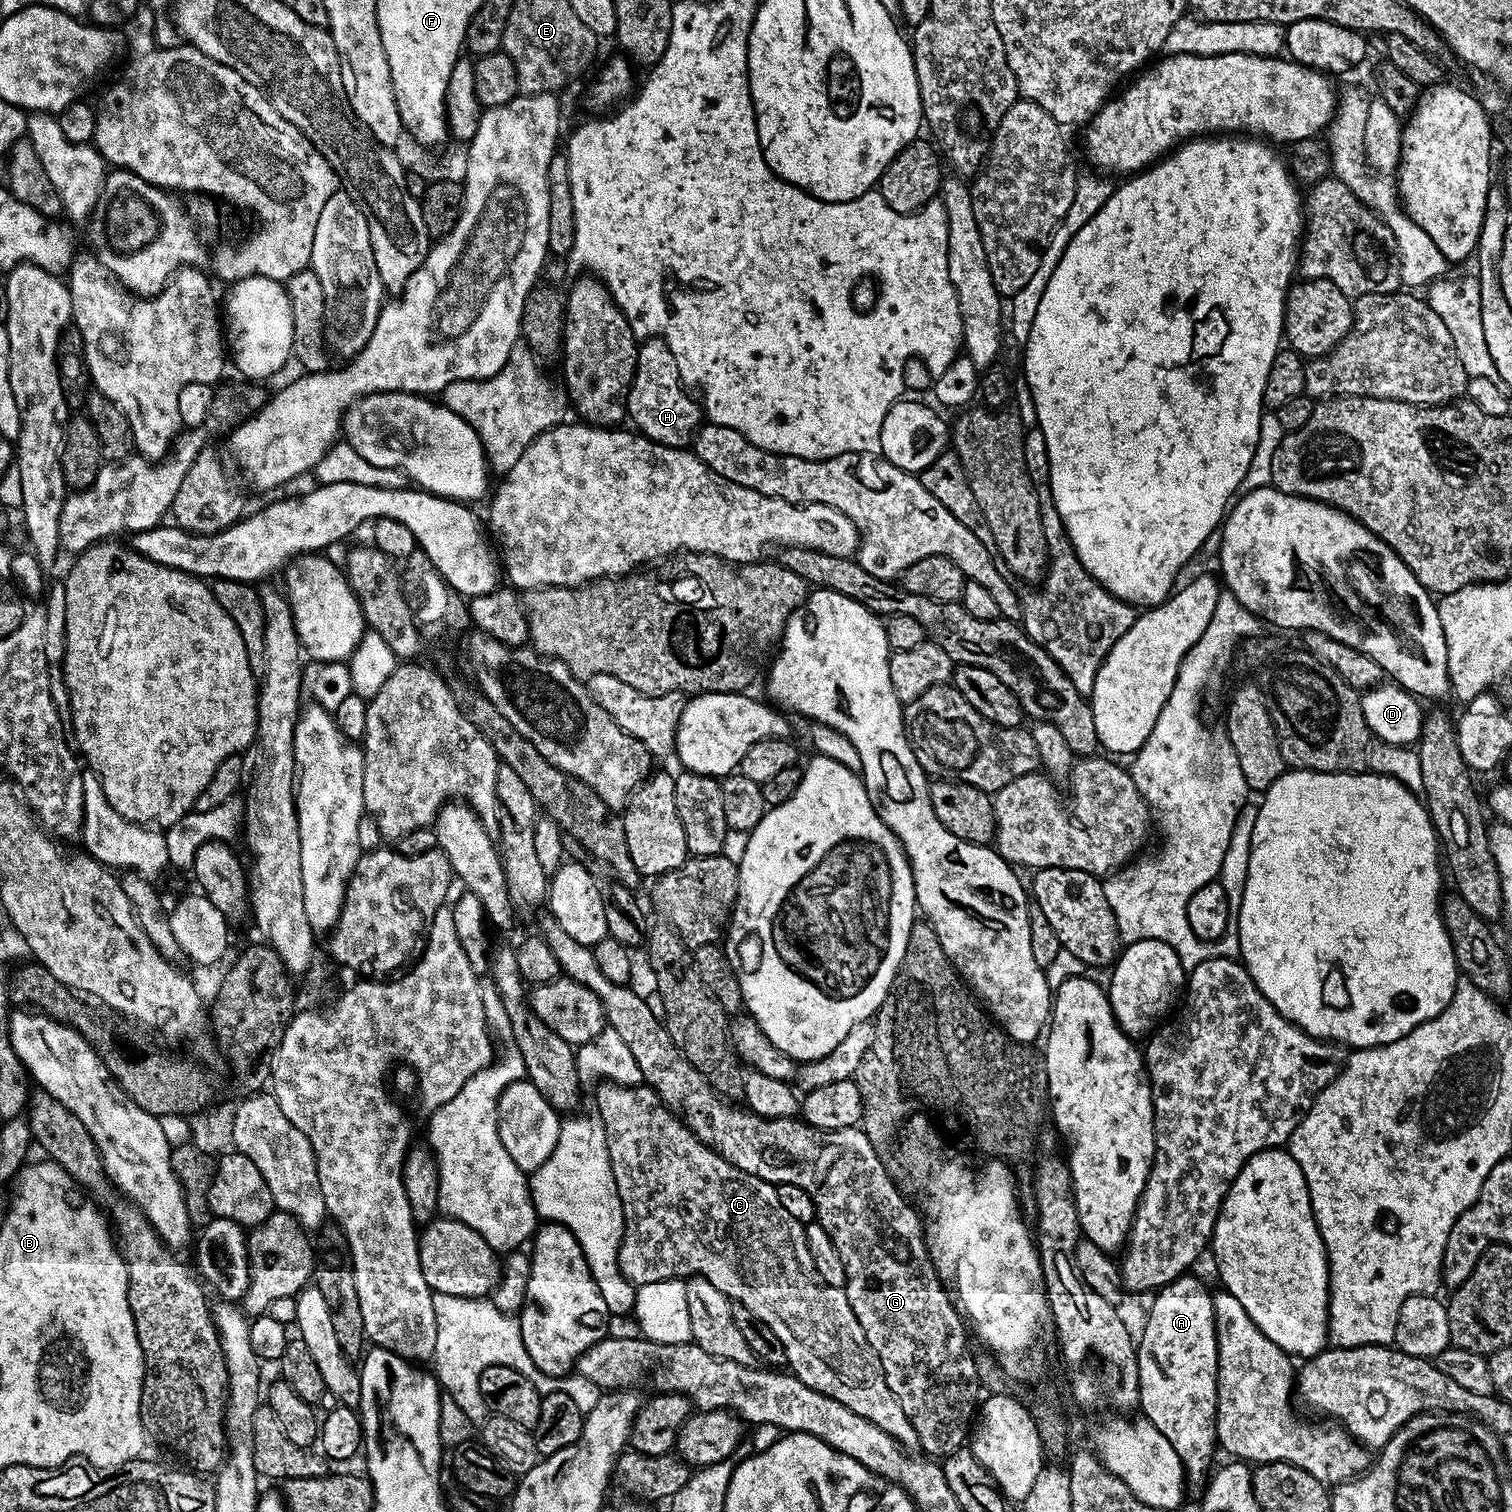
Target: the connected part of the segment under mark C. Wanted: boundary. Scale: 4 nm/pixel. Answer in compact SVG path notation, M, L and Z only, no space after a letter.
M611 1082L601 1083L600 1086L601 1088L596 1092L596 1108L600 1111L598 1119L606 1138L606 1150L614 1174L614 1186L618 1186L618 1198L622 1202L622 1214L624 1215L624 1237L618 1250L618 1266L625 1280L631 1280L637 1286L662 1282L673 1277L692 1278L697 1276L701 1280L708 1280L710 1286L718 1286L718 1290L722 1290L722 1294L726 1294L729 1300L746 1306L746 1310L750 1310L750 1314L758 1314L758 1318L762 1318L762 1322L766 1322L766 1326L770 1326L770 1330L774 1330L774 1334L778 1334L778 1339L782 1341L784 1353L788 1359L787 1367L790 1369L791 1375L797 1376L806 1386L842 1402L842 1406L854 1410L854 1414L874 1422L874 1426L886 1430L886 1434L893 1436L902 1447L909 1450L919 1449L918 1434L914 1430L914 1426L910 1426L910 1418L906 1418L906 1410L902 1410L898 1398L894 1398L884 1377L882 1362L876 1351L870 1346L870 1342L866 1342L866 1334L846 1298L844 1289L830 1286L824 1281L822 1274L818 1274L818 1270L814 1266L814 1258L810 1254L810 1246L806 1242L805 1225L799 1224L787 1210L782 1210L782 1202L778 1202L776 1185L766 1182L763 1176L746 1174L730 1162L723 1160L715 1150L701 1142L684 1125L683 1119L677 1113L673 1112L667 1104L661 1102L660 1095L654 1089L647 1086L625 1086Z

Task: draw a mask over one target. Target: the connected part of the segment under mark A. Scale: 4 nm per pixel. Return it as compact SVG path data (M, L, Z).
M1192 1274L1179 1276L1174 1282L1170 1282L1166 1287L1159 1289L1151 1297L1152 1309L1148 1312L1148 1321L1144 1324L1144 1333L1139 1333L1138 1347L1136 1357L1138 1358L1138 1382L1140 1383L1140 1402L1138 1405L1143 1419L1148 1420L1154 1426L1158 1426L1158 1430L1162 1430L1162 1434L1170 1442L1170 1446L1174 1446L1174 1450L1178 1450L1178 1458L1184 1467L1184 1475L1187 1483L1203 1485L1209 1479L1209 1469L1213 1467L1212 1451L1217 1451L1216 1442L1216 1371L1218 1370L1218 1358L1220 1350L1216 1347L1216 1315L1214 1314L1214 1306L1212 1305L1213 1293L1208 1292L1208 1288L1200 1280L1195 1280Z

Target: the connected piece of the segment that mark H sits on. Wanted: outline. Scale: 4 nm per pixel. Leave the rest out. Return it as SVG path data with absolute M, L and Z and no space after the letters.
M645 339L636 353L636 373L628 390L626 412L630 420L632 416L633 422L637 424L633 425L653 444L664 444L667 448L691 445L702 424L702 408L687 394L674 354L670 354L664 339Z

